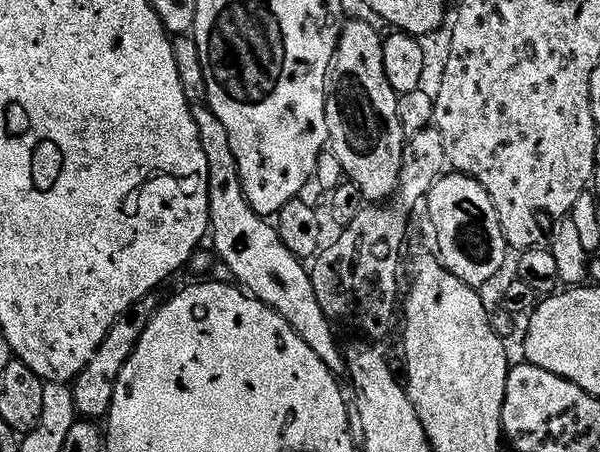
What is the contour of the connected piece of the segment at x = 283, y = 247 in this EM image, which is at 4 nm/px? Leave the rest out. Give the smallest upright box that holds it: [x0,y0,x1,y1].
[190,105,346,377]

